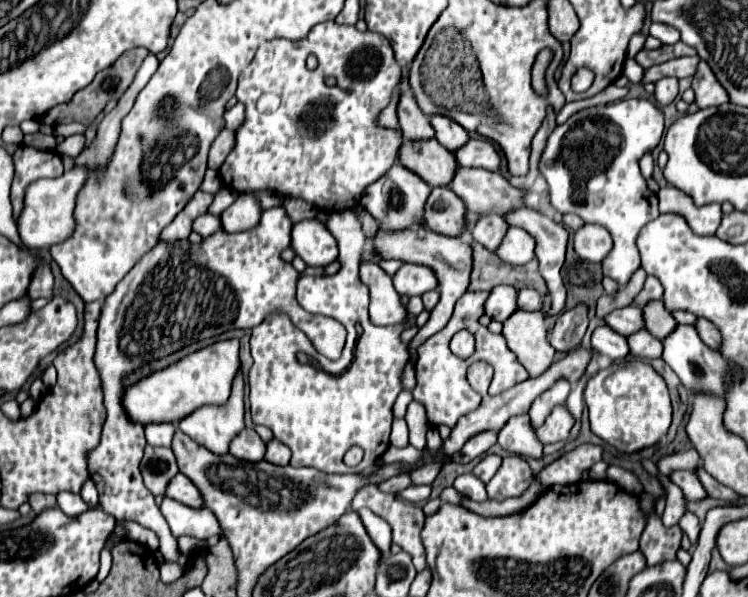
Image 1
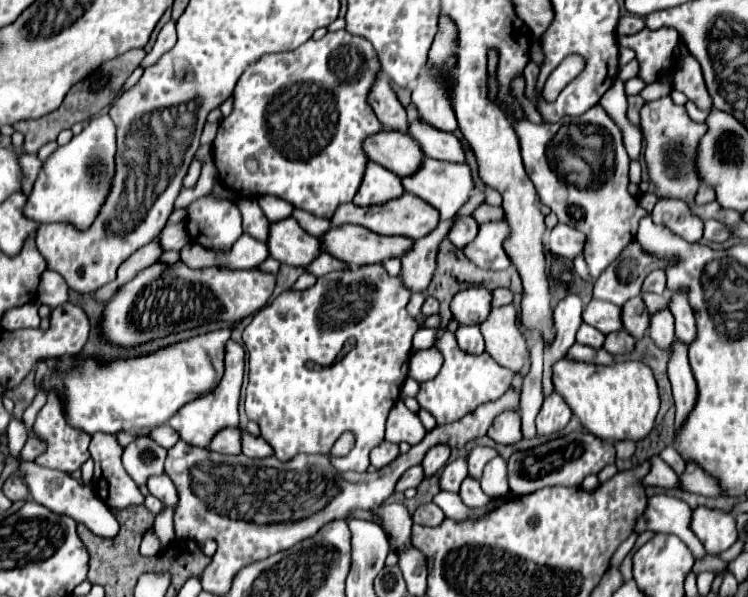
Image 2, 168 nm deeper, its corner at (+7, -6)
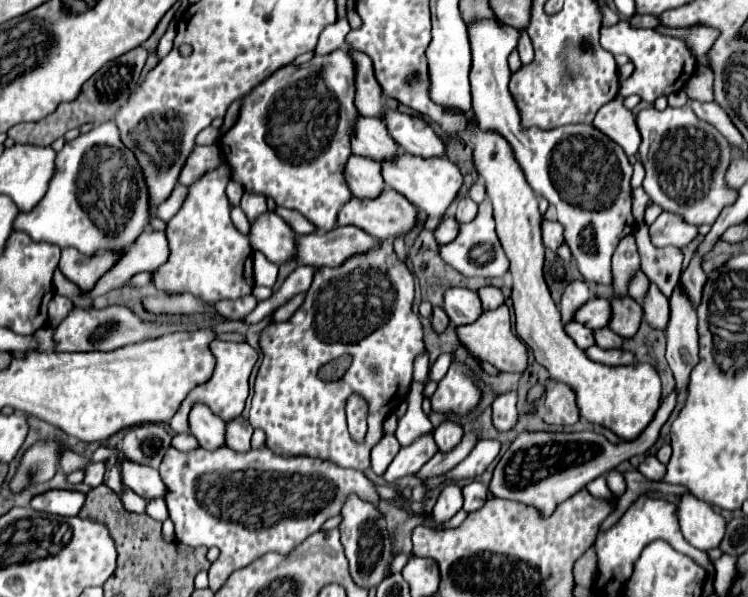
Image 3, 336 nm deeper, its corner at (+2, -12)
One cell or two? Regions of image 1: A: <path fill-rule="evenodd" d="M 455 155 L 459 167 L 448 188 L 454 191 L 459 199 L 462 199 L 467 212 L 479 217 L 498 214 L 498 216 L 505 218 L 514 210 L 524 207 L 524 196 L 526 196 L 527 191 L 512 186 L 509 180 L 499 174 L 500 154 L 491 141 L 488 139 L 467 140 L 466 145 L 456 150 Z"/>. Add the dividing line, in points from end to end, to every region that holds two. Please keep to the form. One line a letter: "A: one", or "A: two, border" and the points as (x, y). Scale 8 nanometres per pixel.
A: two, border (459, 167), (482, 167), (490, 171), (497, 171)

